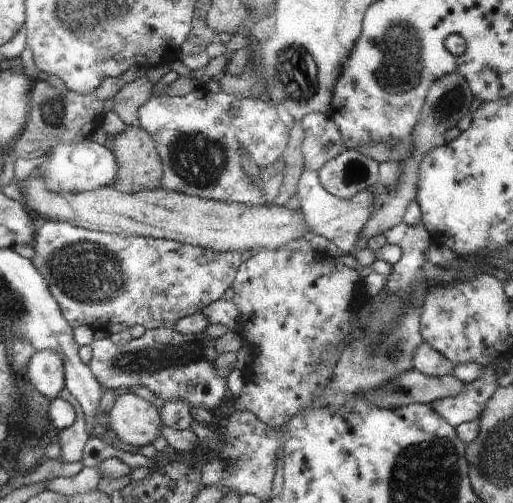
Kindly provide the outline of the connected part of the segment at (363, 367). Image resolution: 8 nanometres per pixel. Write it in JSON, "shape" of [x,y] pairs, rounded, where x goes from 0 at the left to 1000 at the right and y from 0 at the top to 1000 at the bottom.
{"shape":[[[788,439],[754,455],[747,465],[754,483],[776,487],[784,495],[784,511],[764,527],[758,553],[749,569],[754,586],[764,596],[784,602],[782,612],[774,614],[774,628],[754,648],[745,648],[743,656],[723,660],[721,652],[713,652],[700,668],[676,682],[651,732],[641,773],[622,791],[620,799],[595,811],[616,805],[635,807],[661,777],[678,781],[674,783],[678,787],[727,779],[762,759],[772,746],[805,734],[809,698],[827,682],[819,654],[821,610],[838,573],[838,555],[827,547],[823,527],[832,517],[830,497],[842,487],[840,471],[823,443],[793,447]]]}

